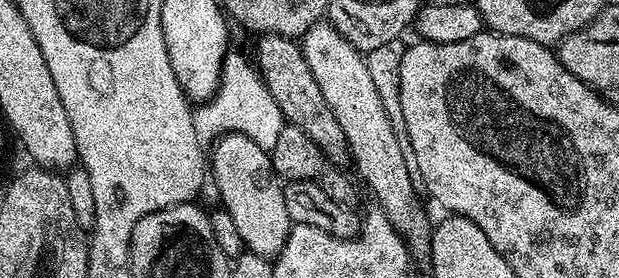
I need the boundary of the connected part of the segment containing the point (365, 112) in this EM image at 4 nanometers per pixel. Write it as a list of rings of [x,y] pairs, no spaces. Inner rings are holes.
[[[318,22],[310,26],[300,45],[301,53],[307,58],[307,66],[311,66],[311,74],[315,74],[315,82],[319,82],[319,90],[323,90],[323,98],[327,98],[327,106],[331,106],[331,114],[335,114],[339,126],[343,126],[351,164],[353,160],[358,174],[365,179],[366,186],[377,195],[377,200],[381,203],[378,204],[380,211],[385,213],[398,234],[405,239],[410,253],[414,257],[428,257],[433,241],[431,223],[429,224],[420,202],[417,201],[406,149],[391,130],[379,91],[367,70],[366,57],[328,22]]]

